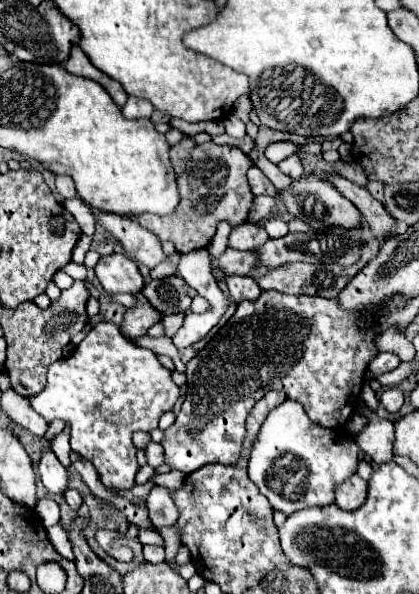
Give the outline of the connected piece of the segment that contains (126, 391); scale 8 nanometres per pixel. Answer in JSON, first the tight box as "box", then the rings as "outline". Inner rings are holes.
{"box":[30,322,180,494],"outline":[[[112,322],[96,324],[88,336],[74,348],[70,358],[62,358],[48,368],[46,388],[30,398],[32,408],[44,416],[48,422],[62,418],[70,424],[70,446],[82,458],[90,460],[98,472],[100,482],[114,494],[130,490],[136,486],[136,474],[140,470],[136,462],[136,446],[132,444],[132,434],[136,430],[152,432],[158,428],[158,420],[164,412],[172,410],[180,392],[172,380],[172,372],[166,370],[154,352],[140,348],[128,338],[122,338],[120,330]]]}

